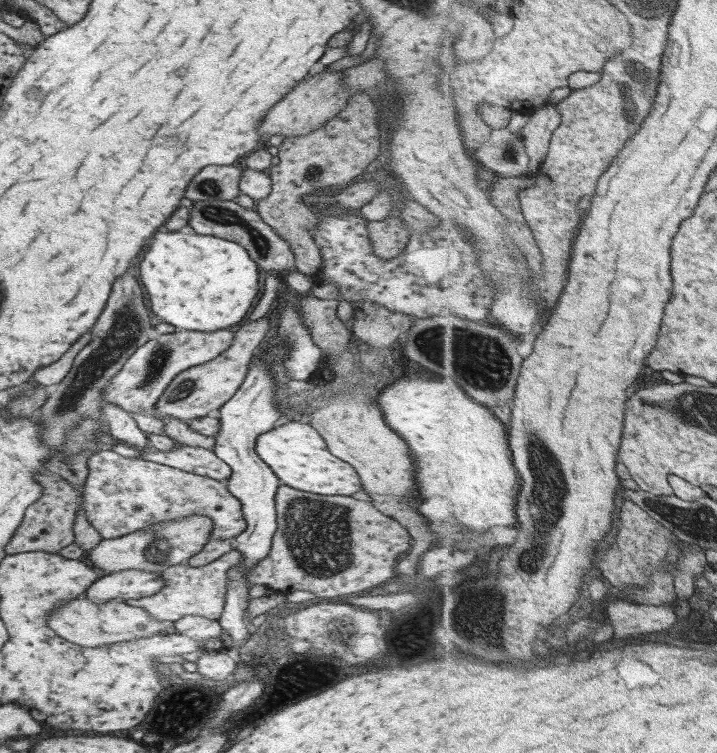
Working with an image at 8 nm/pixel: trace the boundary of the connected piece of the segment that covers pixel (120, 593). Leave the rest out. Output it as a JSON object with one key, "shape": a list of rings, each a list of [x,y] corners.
{"shape":[[[123,570],[102,574],[95,582],[92,582],[83,592],[91,602],[107,602],[118,599],[121,601],[131,601],[154,595],[164,585],[163,573],[143,572],[142,570]]]}

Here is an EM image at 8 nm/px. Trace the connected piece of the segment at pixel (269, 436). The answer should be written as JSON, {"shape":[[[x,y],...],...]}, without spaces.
{"shape":[[[287,422],[257,435],[254,451],[274,472],[281,484],[325,496],[351,496],[361,488],[357,474],[343,460],[331,456],[319,433],[309,423]]]}

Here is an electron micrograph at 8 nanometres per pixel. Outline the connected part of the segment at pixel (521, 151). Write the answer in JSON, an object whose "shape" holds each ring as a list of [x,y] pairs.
{"shape":[[[506,128],[492,129],[491,138],[475,152],[481,166],[502,177],[530,174],[531,159],[521,132],[513,133]]]}

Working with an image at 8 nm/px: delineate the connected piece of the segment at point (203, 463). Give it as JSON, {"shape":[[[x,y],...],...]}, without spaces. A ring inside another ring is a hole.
{"shape":[[[175,446],[169,452],[161,452],[150,448],[140,449],[140,458],[146,461],[178,468],[183,472],[206,476],[224,482],[230,475],[230,468],[214,452],[197,446]]]}

